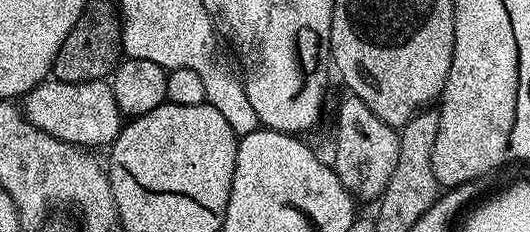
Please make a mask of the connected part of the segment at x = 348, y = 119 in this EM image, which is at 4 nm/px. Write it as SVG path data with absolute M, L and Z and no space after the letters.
M348 95L336 113L336 161L338 179L361 202L375 202L383 192L397 166L400 134L393 126L382 123L362 99Z

